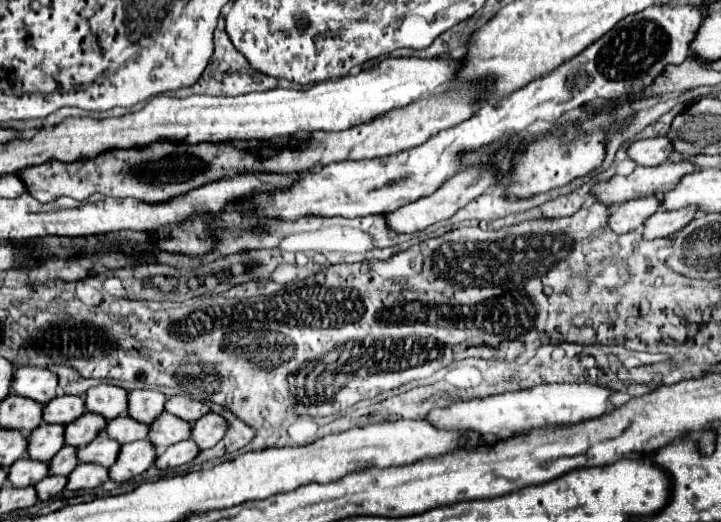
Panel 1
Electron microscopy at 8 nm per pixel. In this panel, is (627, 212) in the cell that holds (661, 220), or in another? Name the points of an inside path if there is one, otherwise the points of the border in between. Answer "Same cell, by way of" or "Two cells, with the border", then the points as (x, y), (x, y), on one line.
Two cells, with the border (641, 230), (643, 230), (648, 217), (651, 217), (661, 208)

